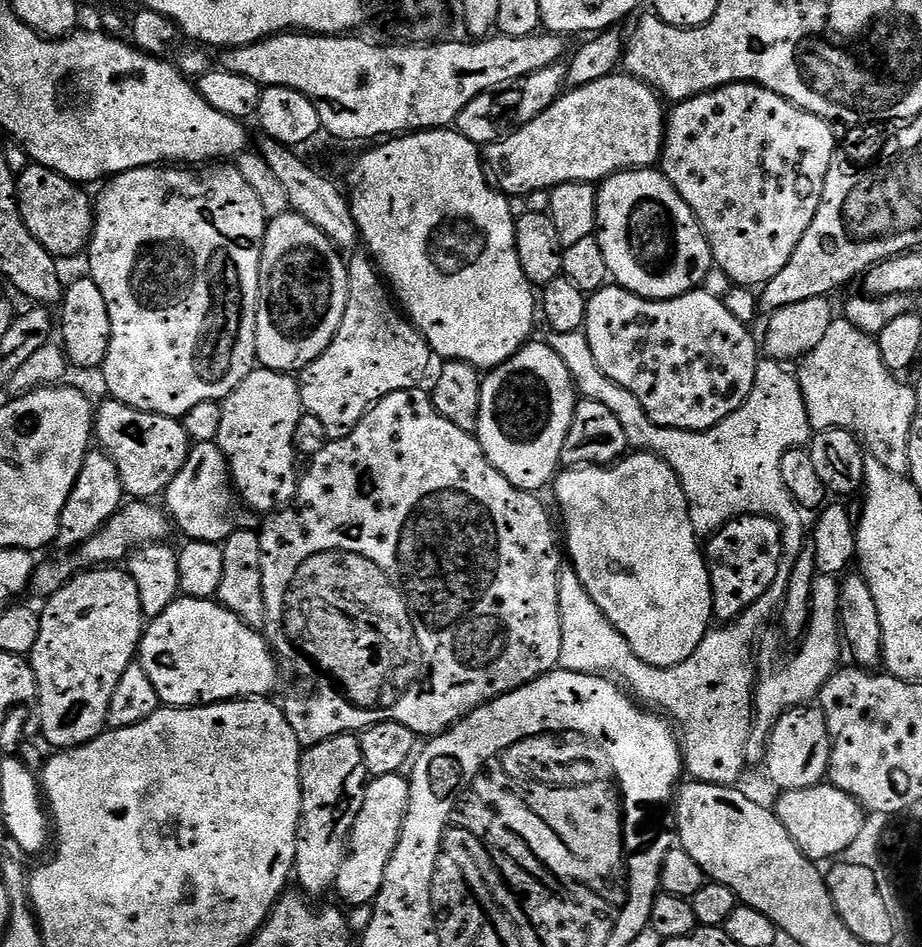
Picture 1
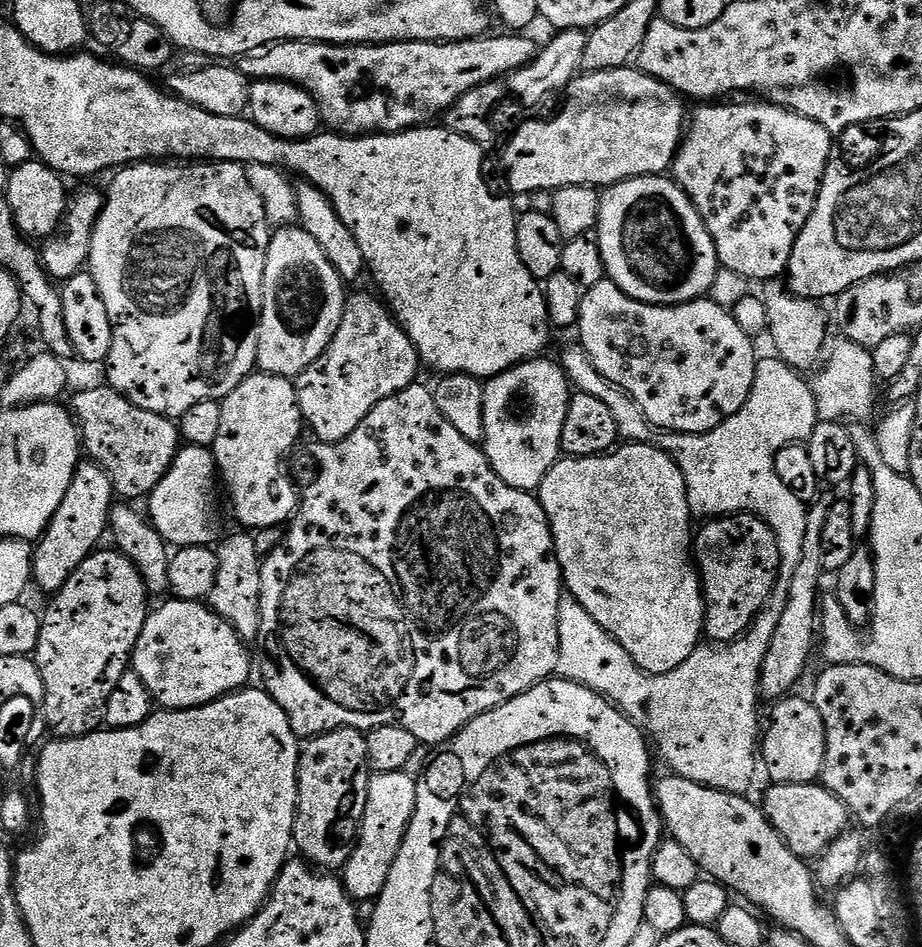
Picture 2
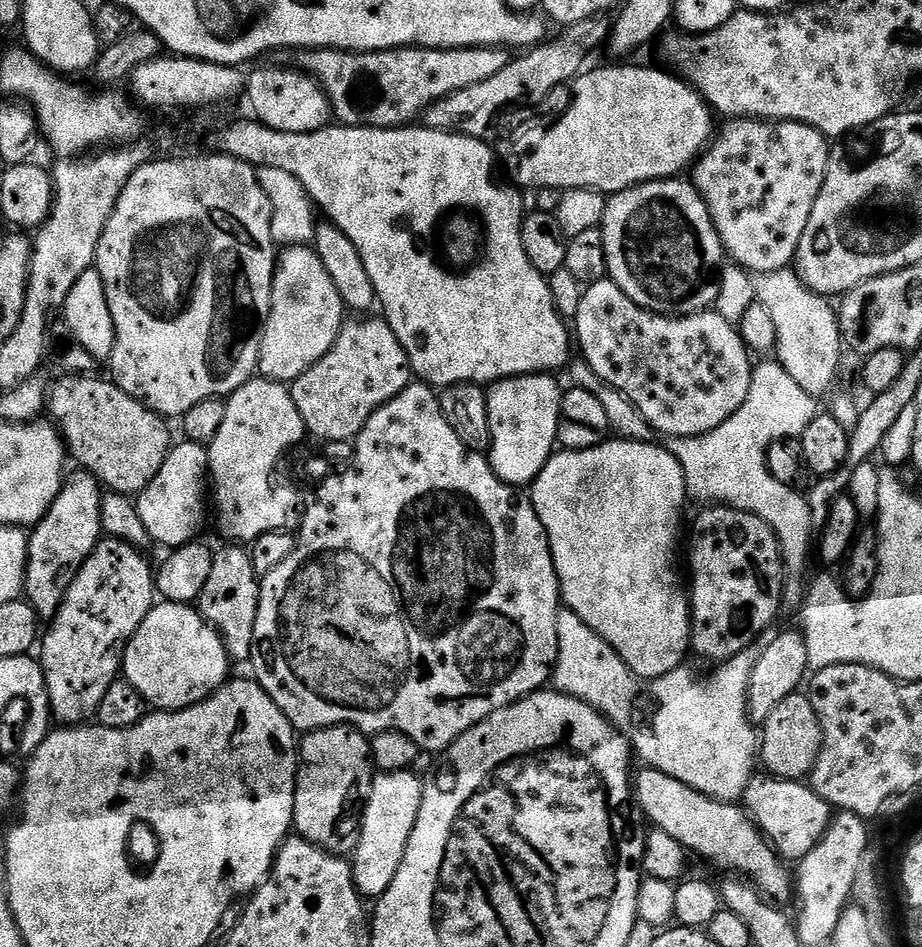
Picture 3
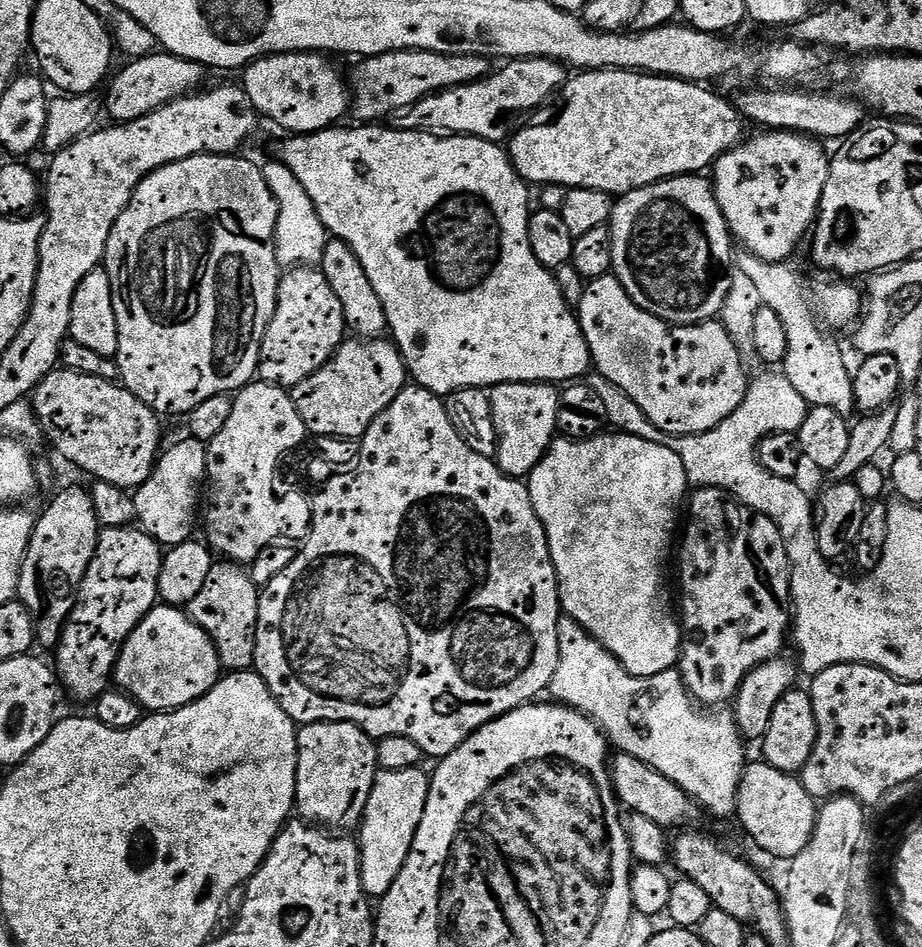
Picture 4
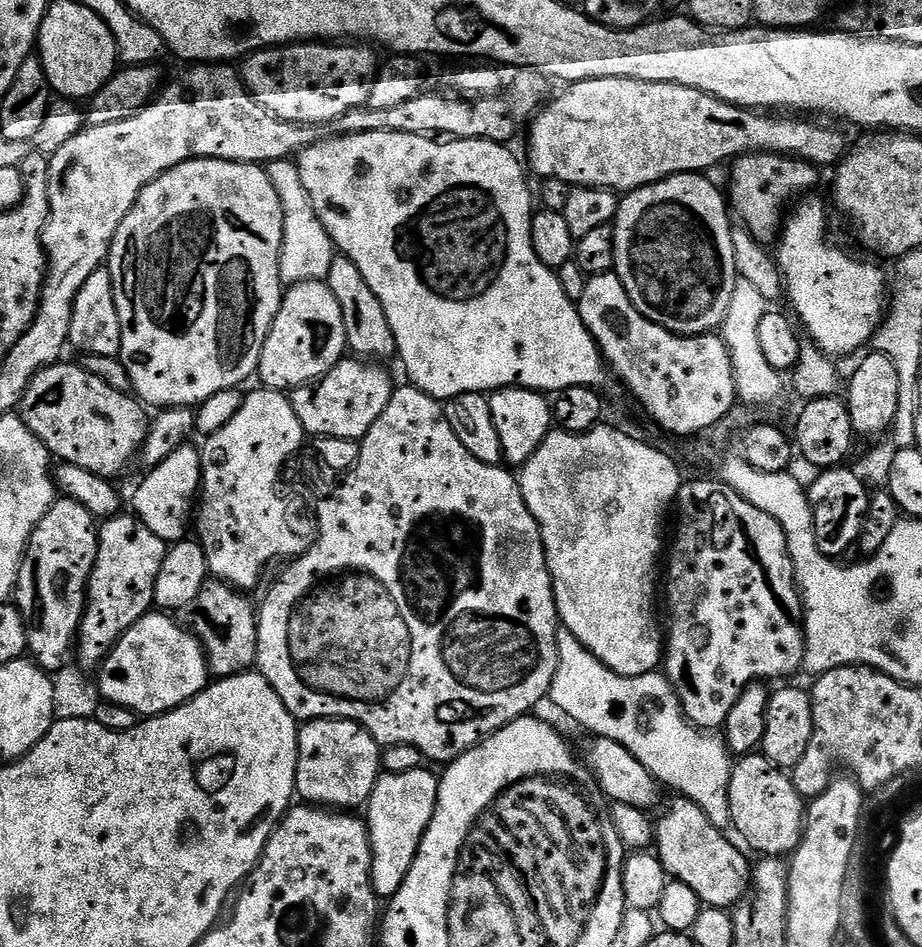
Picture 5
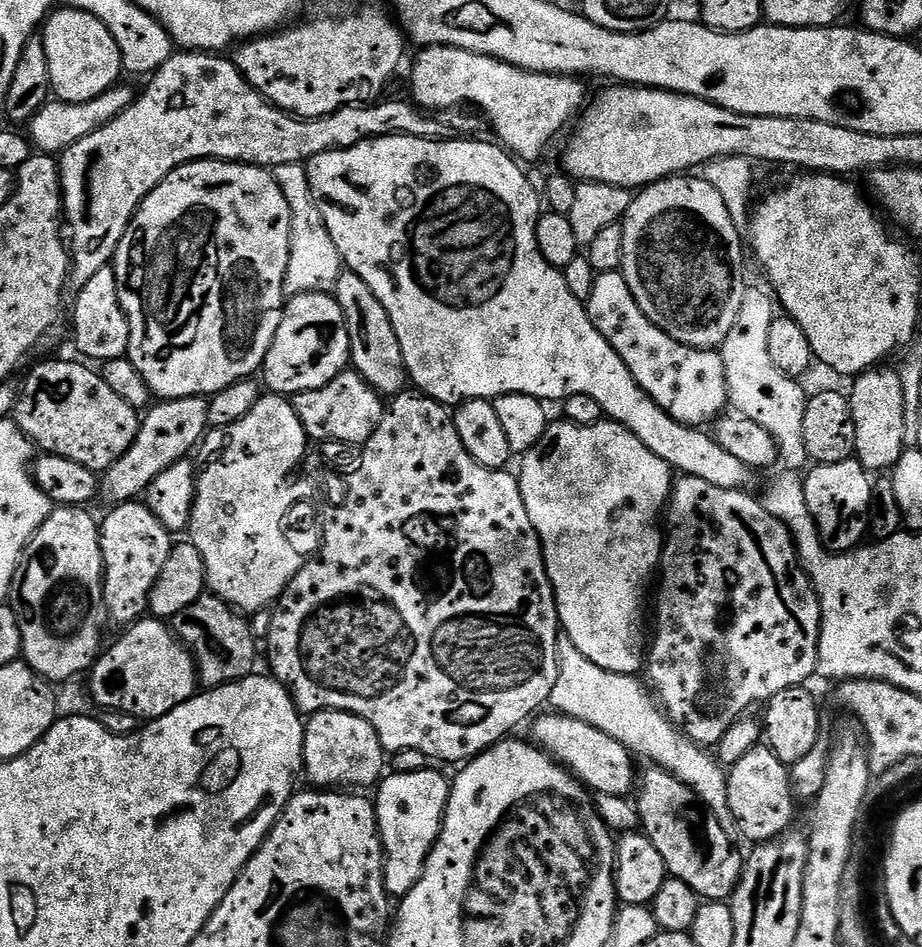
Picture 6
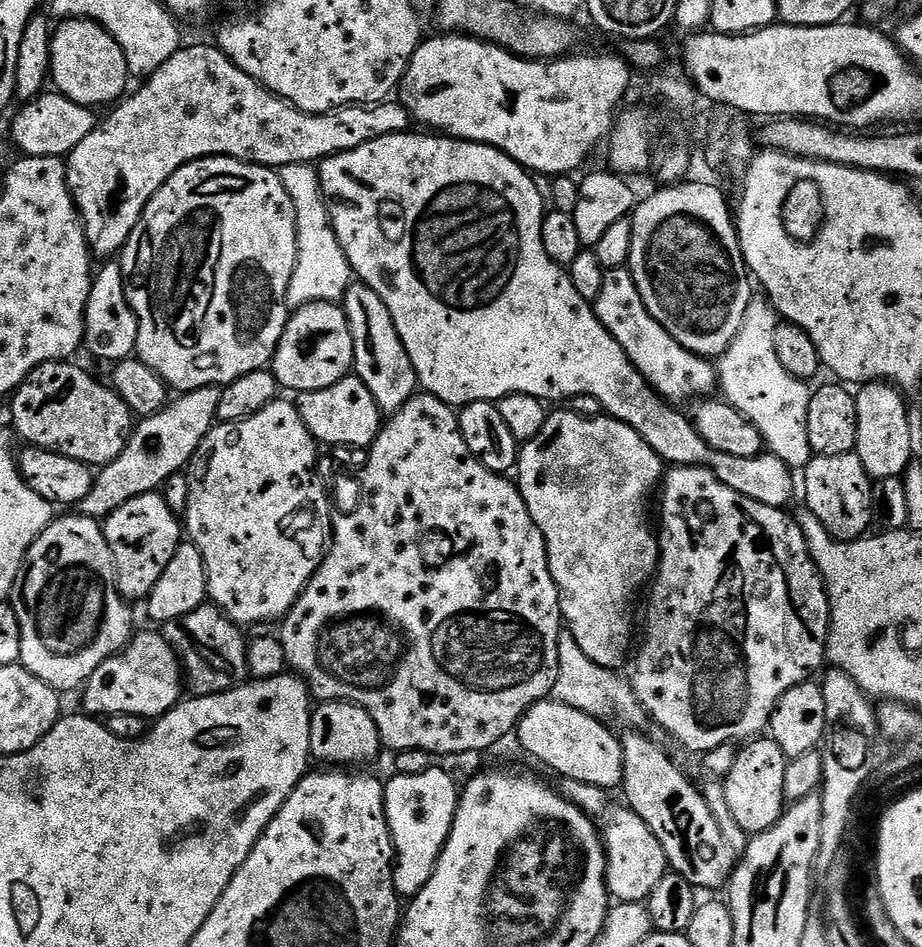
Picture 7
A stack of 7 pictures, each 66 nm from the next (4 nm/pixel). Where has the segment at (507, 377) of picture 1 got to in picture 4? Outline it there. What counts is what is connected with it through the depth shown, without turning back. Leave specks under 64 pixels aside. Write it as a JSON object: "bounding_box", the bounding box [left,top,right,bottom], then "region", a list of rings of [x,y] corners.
{"bounding_box":[490,384,559,478],"region":[[[497,384],[490,395],[496,427],[494,459],[506,475],[526,478],[542,462],[557,435],[559,391],[550,384]]]}

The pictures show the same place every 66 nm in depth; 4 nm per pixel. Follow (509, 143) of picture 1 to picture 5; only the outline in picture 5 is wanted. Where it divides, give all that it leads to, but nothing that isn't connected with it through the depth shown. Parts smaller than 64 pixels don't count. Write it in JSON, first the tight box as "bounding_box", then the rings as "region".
{"bounding_box":[527,78,846,194],"region":[[[594,78],[593,80],[583,80],[582,82],[578,82],[577,84],[568,84],[565,87],[565,92],[561,94],[560,97],[557,98],[556,101],[553,99],[551,103],[547,105],[548,112],[541,111],[539,115],[535,117],[531,121],[530,129],[532,128],[532,133],[528,136],[528,160],[527,163],[530,165],[532,163],[532,168],[534,171],[540,175],[540,178],[544,180],[549,180],[550,178],[558,178],[562,182],[566,182],[567,184],[573,186],[579,186],[581,188],[606,188],[617,194],[627,194],[632,191],[634,188],[644,188],[648,184],[657,184],[658,181],[664,180],[667,176],[675,176],[678,172],[698,172],[704,174],[708,169],[715,167],[716,165],[727,165],[729,162],[735,161],[738,156],[749,156],[751,152],[776,152],[779,156],[794,156],[801,160],[805,160],[808,164],[815,164],[817,166],[823,166],[823,164],[829,164],[829,166],[835,166],[840,163],[841,160],[844,159],[846,155],[846,147],[844,148],[844,140],[839,136],[838,133],[835,132],[832,128],[823,128],[820,124],[811,124],[811,119],[808,118],[792,118],[796,120],[779,120],[779,115],[776,114],[761,114],[759,111],[753,110],[751,108],[737,108],[734,104],[727,104],[725,100],[719,100],[718,98],[714,98],[710,94],[706,94],[702,90],[694,90],[690,86],[678,86],[677,84],[667,84],[666,82],[642,82],[641,80],[635,80],[634,78]]]}

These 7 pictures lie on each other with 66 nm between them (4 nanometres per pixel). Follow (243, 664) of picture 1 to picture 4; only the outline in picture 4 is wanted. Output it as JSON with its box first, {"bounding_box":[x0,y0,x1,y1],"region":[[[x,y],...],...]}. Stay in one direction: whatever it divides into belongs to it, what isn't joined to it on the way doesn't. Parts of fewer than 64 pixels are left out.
{"bounding_box":[114,606,222,713],"region":[[[157,606],[144,615],[144,621],[128,636],[120,648],[120,657],[116,659],[114,684],[121,692],[127,692],[139,702],[149,713],[172,712],[196,700],[210,691],[220,681],[222,669],[218,650],[214,642],[193,620],[187,611],[176,606]]]}

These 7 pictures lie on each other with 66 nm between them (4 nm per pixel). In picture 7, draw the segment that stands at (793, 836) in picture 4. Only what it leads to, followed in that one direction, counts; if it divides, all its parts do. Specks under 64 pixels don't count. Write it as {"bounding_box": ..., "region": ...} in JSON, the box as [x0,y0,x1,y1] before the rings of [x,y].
{"bounding_box":[723,738,788,837],"region":[[[756,738],[751,742],[745,743],[737,751],[730,770],[723,776],[724,805],[728,807],[731,823],[733,825],[736,823],[742,831],[748,832],[747,835],[749,837],[770,830],[770,826],[774,826],[784,812],[786,807],[784,786],[786,784],[786,766],[788,761],[788,757],[782,754],[780,747],[771,738]]]}

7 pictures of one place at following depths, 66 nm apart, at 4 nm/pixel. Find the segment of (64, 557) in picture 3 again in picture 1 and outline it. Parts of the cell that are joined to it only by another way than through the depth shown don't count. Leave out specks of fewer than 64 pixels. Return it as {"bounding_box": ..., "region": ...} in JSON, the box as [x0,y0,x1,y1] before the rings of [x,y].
{"bounding_box":[54,450,126,550],"region":[[[90,450],[86,454],[86,458],[82,462],[82,470],[78,470],[78,482],[74,482],[74,490],[70,490],[70,498],[66,498],[66,506],[62,510],[62,514],[60,515],[60,521],[58,522],[58,534],[56,535],[54,544],[55,547],[60,547],[60,550],[74,550],[78,548],[80,545],[84,544],[85,541],[90,539],[90,537],[100,528],[103,528],[105,524],[107,524],[108,519],[110,519],[119,508],[125,503],[126,493],[124,491],[124,487],[122,486],[122,478],[118,474],[118,466],[114,466],[114,462],[108,456],[107,452],[103,450]]]}

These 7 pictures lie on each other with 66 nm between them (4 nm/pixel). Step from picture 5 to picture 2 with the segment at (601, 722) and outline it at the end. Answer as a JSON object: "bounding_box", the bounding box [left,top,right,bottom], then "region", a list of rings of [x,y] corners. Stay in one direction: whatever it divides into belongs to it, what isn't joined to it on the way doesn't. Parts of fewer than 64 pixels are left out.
{"bounding_box":[556,579,790,793],"region":[[[787,579],[776,582],[776,588],[764,609],[756,616],[756,621],[748,627],[743,636],[733,640],[731,644],[715,642],[701,643],[699,648],[686,658],[674,670],[666,674],[650,674],[643,672],[626,654],[626,650],[616,639],[578,602],[578,598],[564,594],[558,602],[558,666],[556,672],[559,679],[578,682],[600,696],[609,700],[627,720],[639,726],[654,745],[655,751],[669,764],[675,775],[686,778],[695,784],[707,788],[717,788],[723,792],[747,793],[752,779],[758,772],[758,741],[762,736],[760,716],[756,707],[762,704],[760,694],[760,671],[766,658],[766,650],[770,646],[770,638],[774,638],[774,630],[778,627],[778,618],[782,618],[782,610],[786,610],[786,598],[790,594]]]}

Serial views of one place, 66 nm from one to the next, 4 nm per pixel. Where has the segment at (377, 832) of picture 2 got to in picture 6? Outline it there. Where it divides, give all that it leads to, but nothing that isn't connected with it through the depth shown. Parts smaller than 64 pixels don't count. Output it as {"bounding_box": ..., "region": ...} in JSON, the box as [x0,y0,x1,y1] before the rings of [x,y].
{"bounding_box":[375,767,450,898],"region":[[[427,767],[410,774],[392,772],[385,775],[375,789],[376,817],[384,847],[384,891],[392,898],[403,898],[410,890],[414,890],[414,886],[422,878],[422,870],[426,866],[430,850],[440,837],[440,828],[444,824],[444,811],[448,805],[450,780],[442,773],[432,771],[431,767]]]}

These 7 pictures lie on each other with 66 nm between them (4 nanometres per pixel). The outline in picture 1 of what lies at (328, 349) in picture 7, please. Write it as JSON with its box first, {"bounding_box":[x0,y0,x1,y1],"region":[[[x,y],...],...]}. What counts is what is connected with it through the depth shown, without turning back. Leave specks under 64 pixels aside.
{"bounding_box":[256,211,348,374],"region":[[[287,211],[273,216],[260,255],[260,301],[256,307],[256,362],[272,372],[299,374],[330,346],[348,301],[348,266],[336,248],[306,218]]]}

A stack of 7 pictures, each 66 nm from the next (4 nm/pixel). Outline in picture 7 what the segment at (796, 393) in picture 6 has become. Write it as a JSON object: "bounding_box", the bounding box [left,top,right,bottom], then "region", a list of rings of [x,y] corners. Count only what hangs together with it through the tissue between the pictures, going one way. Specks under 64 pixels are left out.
{"bounding_box":[718,298,813,470],"region":[[[753,298],[748,303],[738,334],[734,334],[730,346],[718,358],[718,388],[721,393],[724,391],[723,399],[758,430],[771,455],[777,456],[788,468],[802,470],[813,457],[810,438],[806,434],[806,413],[810,410],[813,389],[805,381],[791,376],[778,362],[778,354],[774,351],[774,330],[781,323],[781,317],[766,298]]]}

